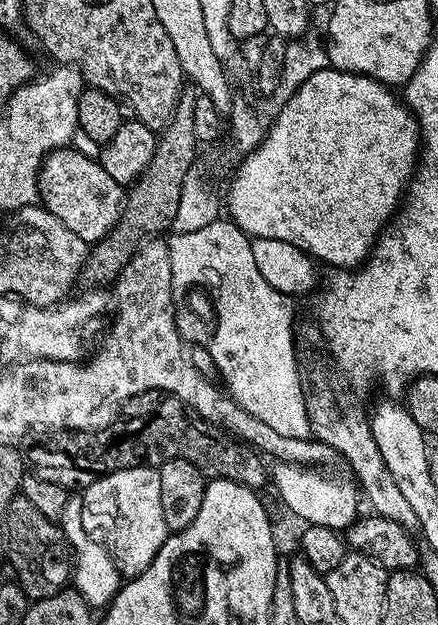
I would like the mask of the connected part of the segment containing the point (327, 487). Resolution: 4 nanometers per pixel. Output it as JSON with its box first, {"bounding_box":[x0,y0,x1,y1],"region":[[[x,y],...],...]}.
{"bounding_box":[271,462,359,532],"region":[[[274,462],[271,467],[271,487],[277,490],[279,498],[285,502],[285,507],[293,515],[298,515],[305,525],[323,525],[329,527],[332,531],[344,532],[354,521],[359,518],[357,511],[357,495],[359,499],[359,487],[352,478],[336,479],[333,475],[324,475],[326,473],[321,469],[314,469],[312,466],[297,466],[295,464]]]}

